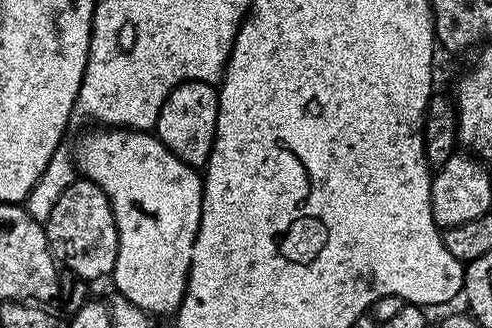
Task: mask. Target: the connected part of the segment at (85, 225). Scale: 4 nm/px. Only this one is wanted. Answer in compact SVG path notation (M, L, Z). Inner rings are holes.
M75 178L44 221L50 254L63 268L82 279L102 279L113 272L118 252L118 230L110 202L91 179Z

